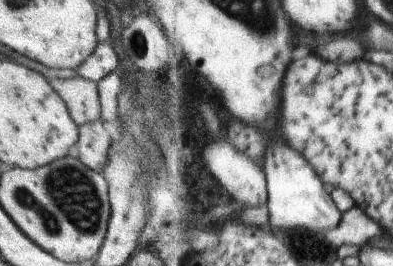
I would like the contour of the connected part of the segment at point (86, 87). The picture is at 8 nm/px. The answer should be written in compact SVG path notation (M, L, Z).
M83 77L48 78L52 89L65 101L70 117L79 127L101 119L101 99L97 83Z

